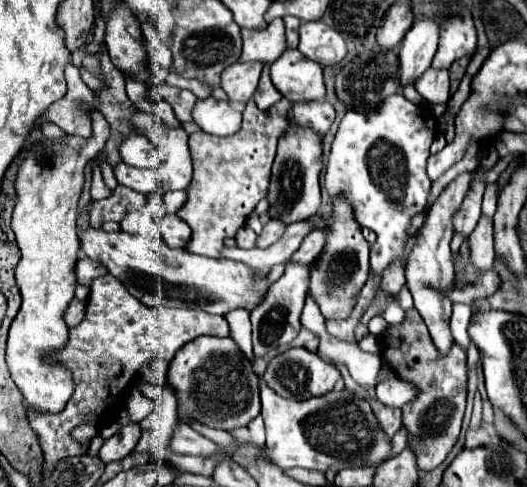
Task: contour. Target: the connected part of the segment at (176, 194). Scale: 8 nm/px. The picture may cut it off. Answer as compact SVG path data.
M167 191L163 195L163 205L165 205L165 211L167 213L177 213L179 207L185 203L185 193L183 191Z

